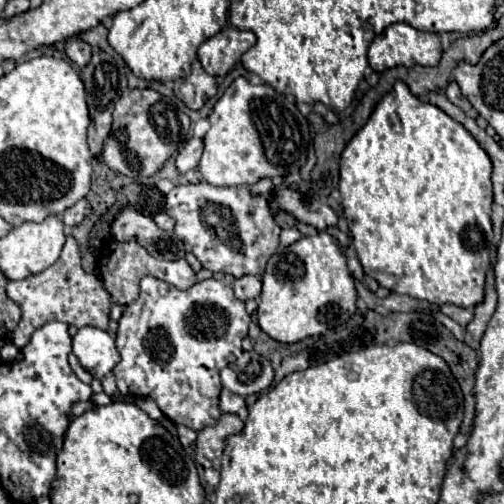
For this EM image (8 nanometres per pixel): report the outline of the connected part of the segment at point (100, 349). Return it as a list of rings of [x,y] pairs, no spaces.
[[[81,327],[73,337],[73,353],[95,379],[103,379],[119,363],[115,339],[97,327]]]

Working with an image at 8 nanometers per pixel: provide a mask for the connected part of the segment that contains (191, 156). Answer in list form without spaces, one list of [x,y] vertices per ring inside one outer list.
[[[189,139],[187,145],[181,149],[181,153],[177,155],[177,169],[181,173],[193,171],[199,165],[199,157],[203,153],[203,139]]]

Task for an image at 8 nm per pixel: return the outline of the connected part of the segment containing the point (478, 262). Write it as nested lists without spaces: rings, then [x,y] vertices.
[[[397,81],[393,91],[387,93],[379,105],[375,107],[373,115],[365,123],[365,127],[349,141],[345,151],[341,153],[341,181],[339,181],[339,191],[341,191],[341,207],[343,207],[343,197],[345,197],[345,219],[353,237],[353,247],[357,251],[359,263],[363,265],[365,275],[373,277],[381,287],[389,289],[391,293],[401,293],[409,295],[415,299],[429,301],[433,305],[443,305],[443,303],[453,303],[465,309],[473,309],[479,305],[485,297],[485,271],[489,267],[489,249],[493,245],[493,223],[491,223],[491,205],[493,205],[493,189],[491,189],[491,159],[487,157],[485,149],[467,133],[467,129],[451,119],[445,111],[439,107],[421,101],[415,97],[407,83]]]

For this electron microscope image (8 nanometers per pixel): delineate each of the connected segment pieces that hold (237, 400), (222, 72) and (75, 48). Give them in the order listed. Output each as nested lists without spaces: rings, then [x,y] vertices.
[[[229,389],[221,391],[221,411],[223,413],[237,413],[243,407],[245,407],[245,399],[241,395],[235,395]]]
[[[225,27],[199,47],[199,61],[209,75],[225,77],[241,55],[255,45],[255,41],[257,37],[253,31]]]
[[[73,37],[73,39],[69,39],[67,45],[65,45],[65,53],[67,53],[67,57],[69,57],[75,65],[85,67],[85,65],[91,61],[93,47],[91,47],[89,43],[85,43],[83,39]]]

